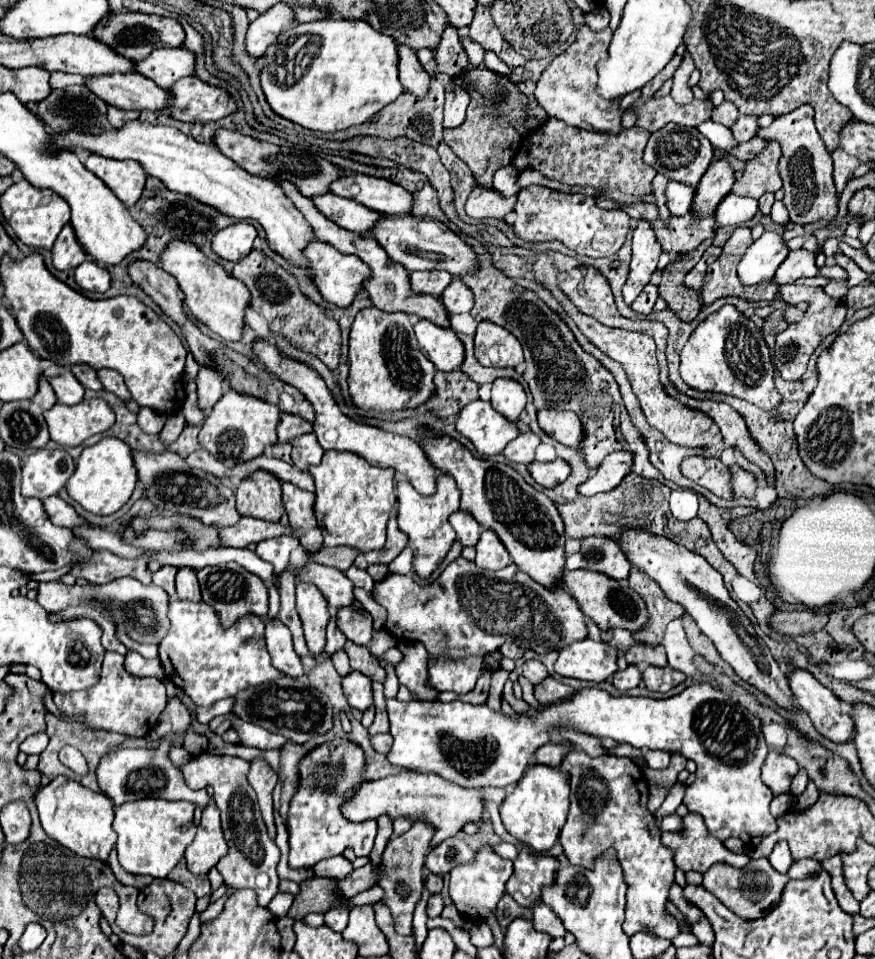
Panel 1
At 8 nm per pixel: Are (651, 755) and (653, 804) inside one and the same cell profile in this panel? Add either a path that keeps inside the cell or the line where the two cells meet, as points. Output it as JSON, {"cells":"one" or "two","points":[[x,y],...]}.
{"cells":"two","points":[[645,764],[652,769],[667,768],[671,760],[671,753]]}

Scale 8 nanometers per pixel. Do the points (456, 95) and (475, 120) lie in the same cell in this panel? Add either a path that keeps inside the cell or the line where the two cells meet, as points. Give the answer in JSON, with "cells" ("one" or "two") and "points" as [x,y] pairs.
{"cells":"two","points":[[444,128],[457,128],[460,124],[464,123],[464,120],[466,119],[466,112],[470,103],[470,92]]}

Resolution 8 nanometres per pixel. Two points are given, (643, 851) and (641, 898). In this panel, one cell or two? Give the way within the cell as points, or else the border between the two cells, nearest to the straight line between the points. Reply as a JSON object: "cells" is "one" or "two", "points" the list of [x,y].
{"cells":"one","points":[[650,874]]}

